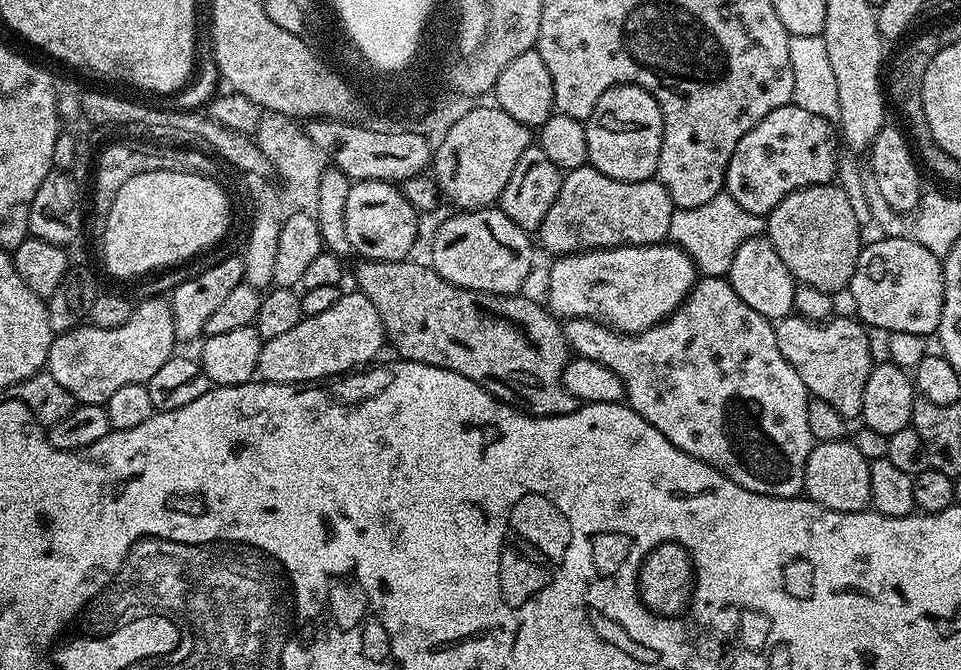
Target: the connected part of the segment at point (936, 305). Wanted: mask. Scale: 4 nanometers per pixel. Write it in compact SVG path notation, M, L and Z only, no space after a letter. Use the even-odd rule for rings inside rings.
M888 234L885 240L876 240L872 244L872 276L865 270L857 270L850 285L852 300L856 303L855 315L868 328L882 327L890 333L918 334L931 337L939 329L944 301L944 266L941 257L930 254L926 246L907 235Z

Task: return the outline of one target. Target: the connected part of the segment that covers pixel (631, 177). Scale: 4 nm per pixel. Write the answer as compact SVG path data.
M619 84L594 106L594 114L583 121L586 130L588 164L615 180L642 182L656 176L664 137L664 119L656 99L637 84Z

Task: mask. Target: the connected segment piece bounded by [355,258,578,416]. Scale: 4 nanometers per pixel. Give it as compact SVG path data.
M408 258L403 260L364 260L356 268L355 287L366 298L370 298L370 302L374 302L374 310L378 310L378 318L382 318L387 343L390 348L396 351L395 355L399 359L417 360L419 364L454 370L458 374L462 374L462 378L470 378L470 382L483 386L495 400L501 400L503 404L519 406L523 411L533 416L565 416L576 411L578 402L568 393L564 385L564 371L570 359L570 349L564 337L564 326L543 303L540 303L541 305L535 304L534 301L527 300L524 294L495 296L494 294L459 288L443 280L427 263L411 264L412 262Z

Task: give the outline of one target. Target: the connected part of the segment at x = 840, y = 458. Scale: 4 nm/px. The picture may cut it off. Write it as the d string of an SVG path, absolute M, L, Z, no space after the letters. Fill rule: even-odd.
M845 438L834 442L813 443L806 458L804 492L807 499L818 502L823 508L839 512L863 512L871 505L869 460L862 458L858 446Z

